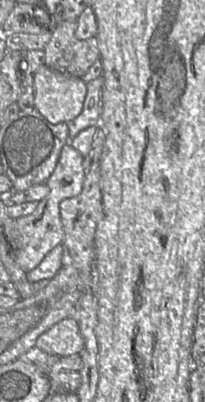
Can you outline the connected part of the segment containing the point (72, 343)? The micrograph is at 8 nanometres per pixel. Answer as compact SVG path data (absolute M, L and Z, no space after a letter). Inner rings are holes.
M71 317L65 318L42 333L35 347L59 358L80 354L84 347L78 323Z

